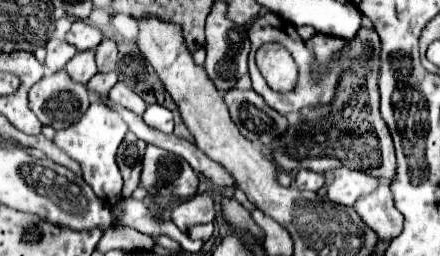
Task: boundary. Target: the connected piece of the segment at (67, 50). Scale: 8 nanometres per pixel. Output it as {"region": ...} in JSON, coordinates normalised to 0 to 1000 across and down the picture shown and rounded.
{"region":[[[116,148],[102,180],[107,195],[107,219],[102,219],[102,258],[120,281],[148,266],[148,250],[170,219],[170,180],[152,172],[148,156],[130,156],[130,148]]]}

